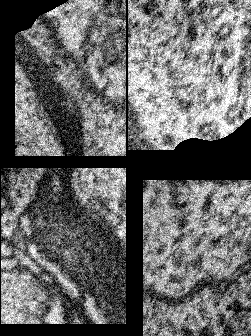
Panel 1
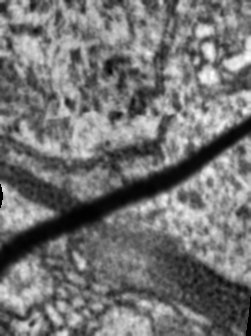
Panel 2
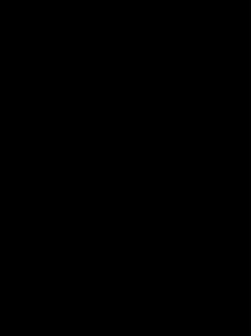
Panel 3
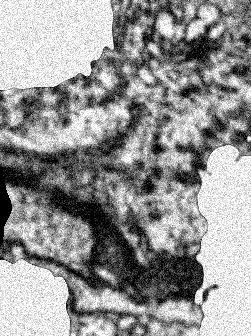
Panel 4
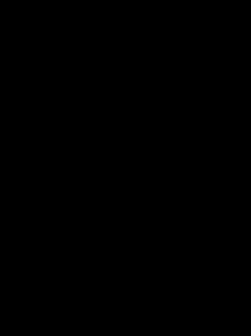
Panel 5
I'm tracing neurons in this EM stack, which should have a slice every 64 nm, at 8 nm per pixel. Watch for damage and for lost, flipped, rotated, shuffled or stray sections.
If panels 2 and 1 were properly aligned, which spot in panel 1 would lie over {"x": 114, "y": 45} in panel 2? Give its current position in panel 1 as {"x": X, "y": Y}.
{"x": 221, "y": 245}

